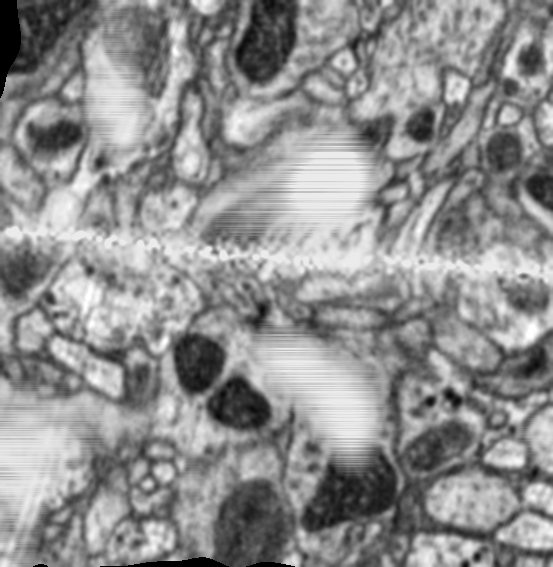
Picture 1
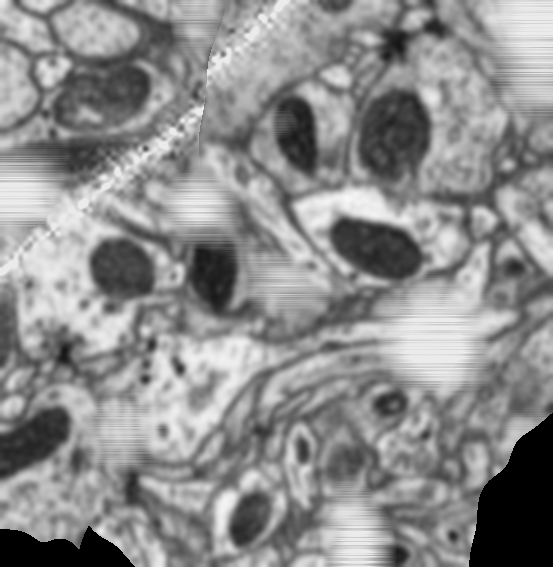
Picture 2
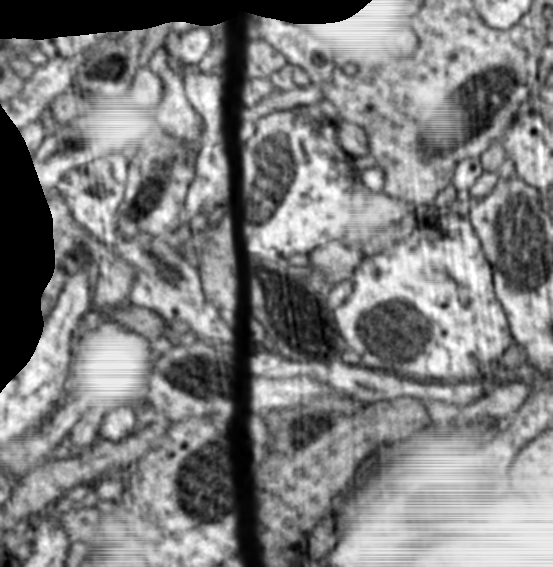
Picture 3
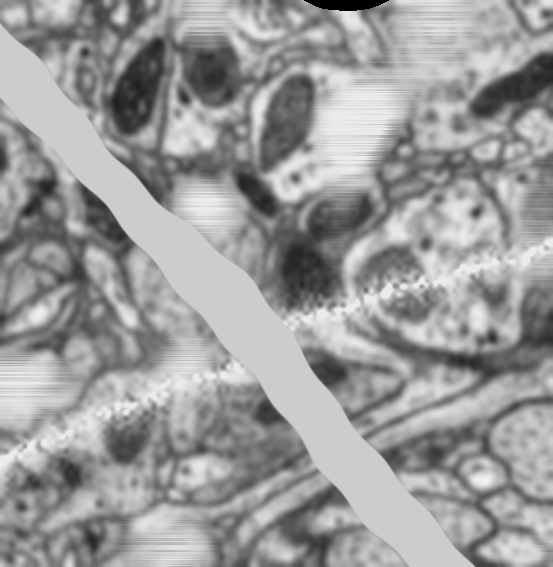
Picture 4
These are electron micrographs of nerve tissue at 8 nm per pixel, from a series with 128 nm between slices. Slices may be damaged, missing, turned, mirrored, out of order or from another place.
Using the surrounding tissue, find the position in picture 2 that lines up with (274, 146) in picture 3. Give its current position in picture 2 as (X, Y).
(180, 440)

